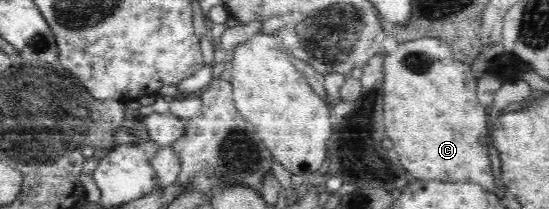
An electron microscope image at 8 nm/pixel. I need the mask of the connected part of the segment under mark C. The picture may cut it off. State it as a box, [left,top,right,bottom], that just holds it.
[383,38,495,192]

